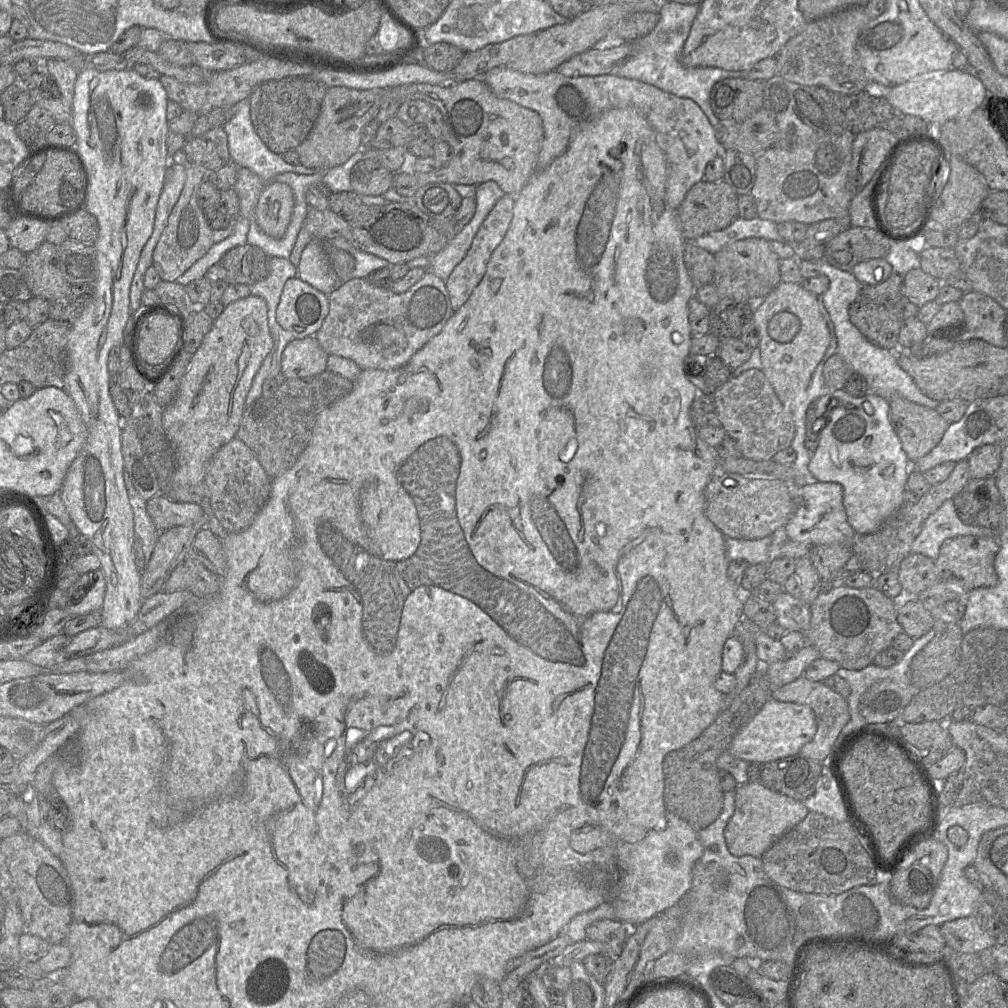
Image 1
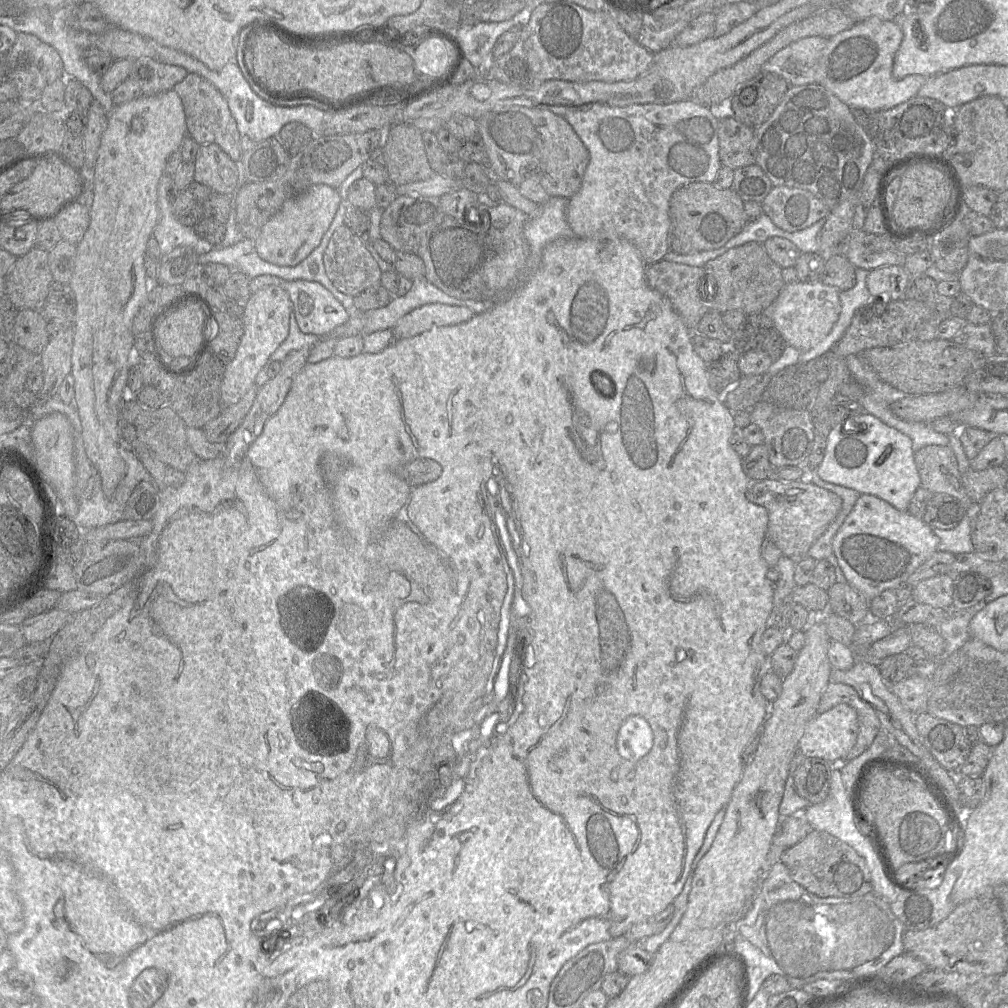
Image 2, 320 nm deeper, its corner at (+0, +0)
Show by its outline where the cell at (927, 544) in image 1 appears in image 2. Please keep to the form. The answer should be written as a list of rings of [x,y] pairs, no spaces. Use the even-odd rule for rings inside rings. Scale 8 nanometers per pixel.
[[[975,511],[966,515],[960,524],[952,530],[940,530],[937,528],[932,528],[934,534],[939,539],[938,551],[953,554],[974,552],[971,538],[974,519]]]

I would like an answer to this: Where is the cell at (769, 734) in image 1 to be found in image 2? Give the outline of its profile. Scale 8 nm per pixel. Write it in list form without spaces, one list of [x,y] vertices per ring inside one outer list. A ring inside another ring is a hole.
[[[839,704],[830,710],[817,714],[807,724],[799,742],[798,751],[806,758],[820,758],[832,764],[832,770],[841,769],[849,751],[854,746],[858,734],[858,718],[854,708],[847,704]]]

